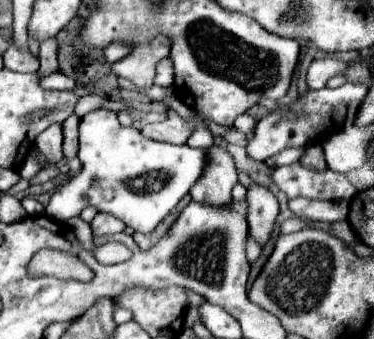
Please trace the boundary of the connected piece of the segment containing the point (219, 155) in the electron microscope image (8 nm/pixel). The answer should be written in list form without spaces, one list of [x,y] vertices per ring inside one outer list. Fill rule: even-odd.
[[[208,148],[208,166],[192,188],[194,202],[212,206],[232,206],[232,188],[238,182],[236,166],[224,148]]]

